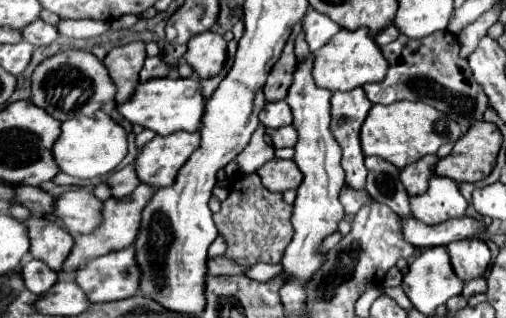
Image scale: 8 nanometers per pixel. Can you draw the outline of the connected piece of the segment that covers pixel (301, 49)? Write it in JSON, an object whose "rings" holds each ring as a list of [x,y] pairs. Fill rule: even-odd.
{"rings":[[[301,30],[295,39],[295,54],[298,62],[304,61],[306,55],[310,52],[307,42],[305,41],[304,31]]]}

